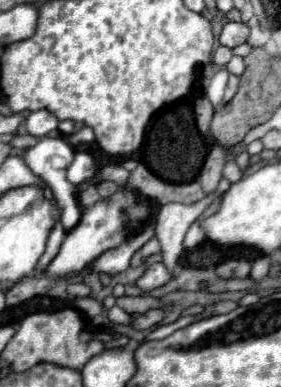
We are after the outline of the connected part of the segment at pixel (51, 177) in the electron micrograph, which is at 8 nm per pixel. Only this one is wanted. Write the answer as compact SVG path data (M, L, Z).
M49 136L39 138L35 146L25 148L23 154L21 154L21 158L23 158L23 162L29 166L29 170L31 170L33 174L37 174L39 178L43 178L43 180L47 182L47 186L53 190L53 194L57 196L57 202L59 202L59 206L61 206L61 210L63 210L63 214L61 214L61 226L63 226L67 232L69 232L71 228L75 228L75 226L79 224L79 220L81 220L81 206L79 206L77 196L75 196L77 186L73 186L73 184L67 182L67 178L65 178L65 172L67 172L69 164L73 162L73 154L75 154L73 148L71 148L63 138L49 138Z

